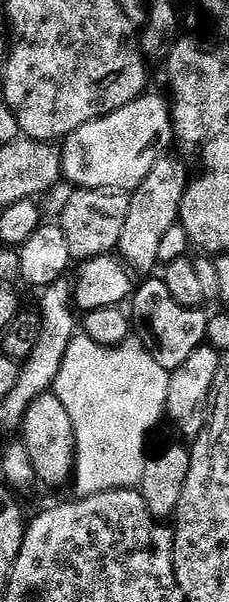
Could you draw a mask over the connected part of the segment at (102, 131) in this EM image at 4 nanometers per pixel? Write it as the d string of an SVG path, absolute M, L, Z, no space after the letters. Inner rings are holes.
M152 91L144 92L142 97L129 102L125 107L113 111L95 121L85 123L77 131L69 134L61 145L63 155L63 177L72 181L72 186L80 189L118 189L133 191L153 171L153 163L160 161L173 145L173 126L171 106L166 96L158 97Z

